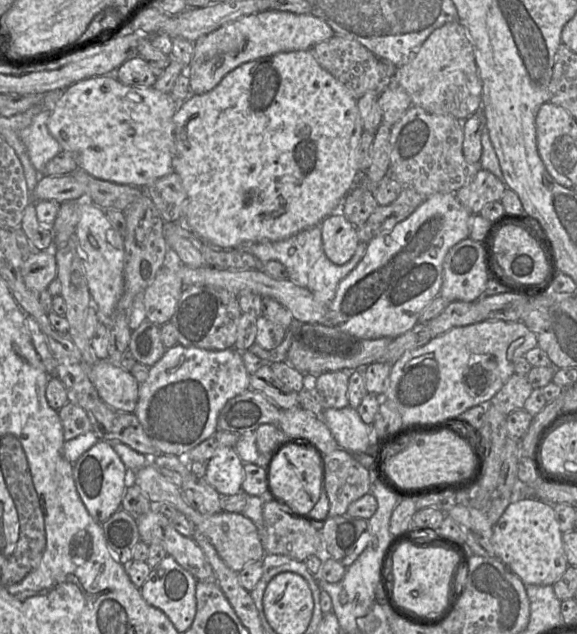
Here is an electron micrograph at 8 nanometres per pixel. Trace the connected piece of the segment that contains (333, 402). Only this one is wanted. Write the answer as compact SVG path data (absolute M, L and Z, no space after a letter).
M348 371L324 372L318 376L315 394L323 409L342 409L348 403Z

